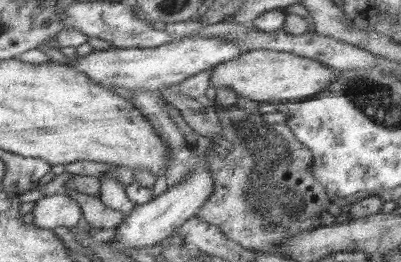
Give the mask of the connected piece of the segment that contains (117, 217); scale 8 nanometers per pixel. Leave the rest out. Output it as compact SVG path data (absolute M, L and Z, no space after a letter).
M67 188L62 192L68 193L83 207L83 217L88 221L92 230L107 227L116 228L127 218L127 215L122 211L108 207L100 196L88 195Z

